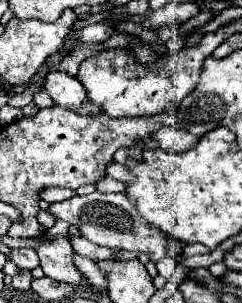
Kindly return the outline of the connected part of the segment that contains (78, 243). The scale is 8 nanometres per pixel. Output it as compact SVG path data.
M71 235L70 240L73 249L80 255L94 261L95 263L110 259L115 253L119 252L118 248L106 248L98 246L85 238Z

